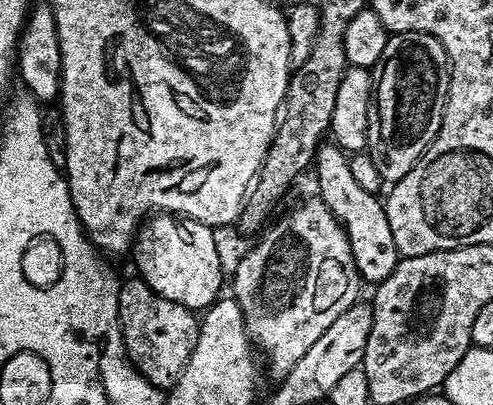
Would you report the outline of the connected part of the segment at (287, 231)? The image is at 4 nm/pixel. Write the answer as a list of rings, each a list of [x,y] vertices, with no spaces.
[[[318,197],[297,204],[254,243],[255,248],[235,267],[233,298],[243,311],[252,344],[261,349],[272,380],[278,381],[309,353],[313,341],[360,298],[361,280],[345,229]]]

